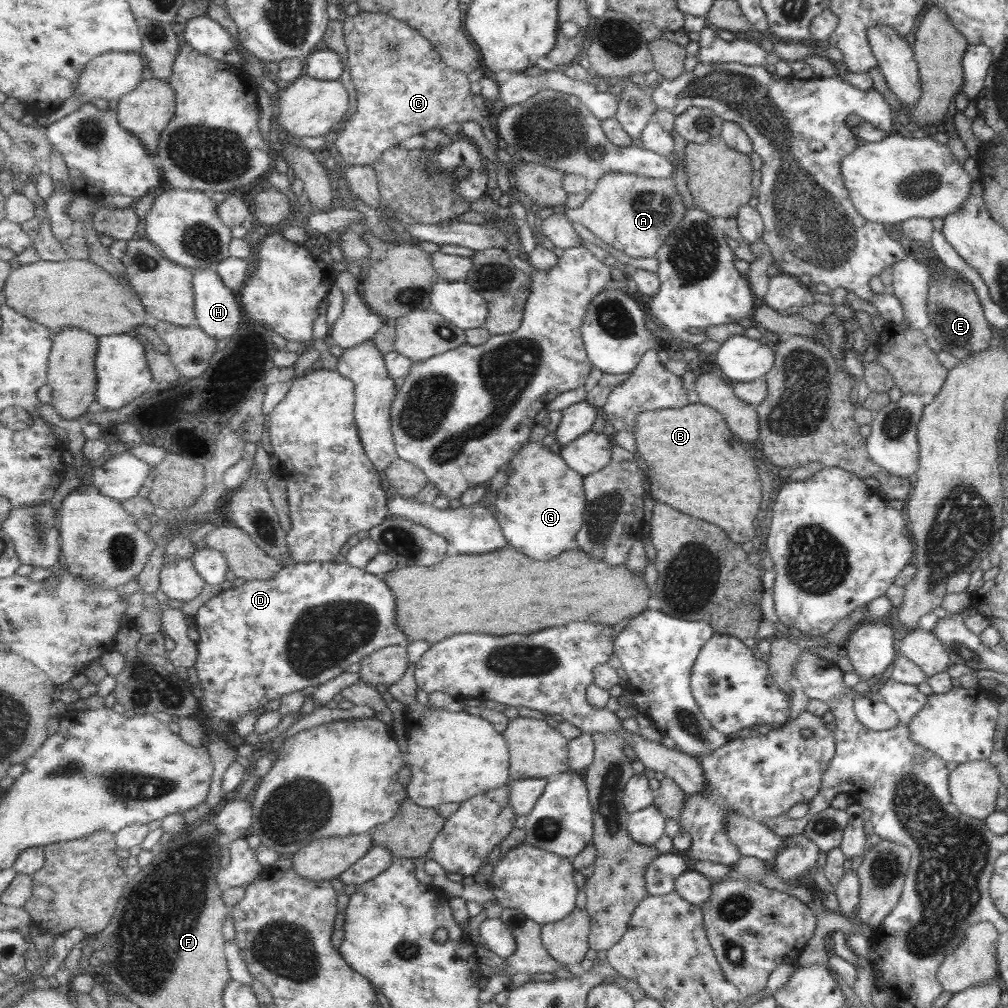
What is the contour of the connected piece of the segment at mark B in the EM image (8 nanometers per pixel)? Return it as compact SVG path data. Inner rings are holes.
M696 403L684 408L663 408L642 413L638 417L634 439L637 452L649 466L653 499L673 505L675 509L693 515L693 518L720 526L732 542L743 544L751 541L755 532L760 532L753 526L753 520L761 504L761 482L753 460L739 444L741 440L735 438L727 428L723 415L712 407Z

